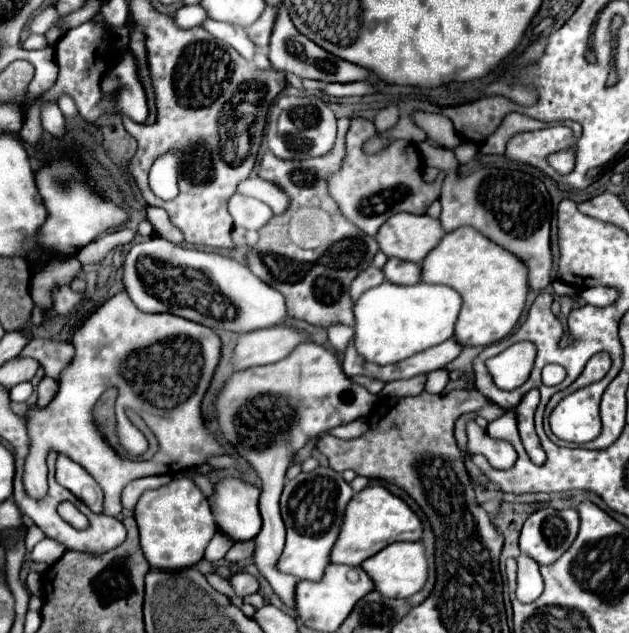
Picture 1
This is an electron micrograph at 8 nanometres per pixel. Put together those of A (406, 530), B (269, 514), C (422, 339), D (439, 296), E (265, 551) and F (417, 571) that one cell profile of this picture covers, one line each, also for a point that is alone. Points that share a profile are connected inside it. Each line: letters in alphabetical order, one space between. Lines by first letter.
A
B E
C D
F

